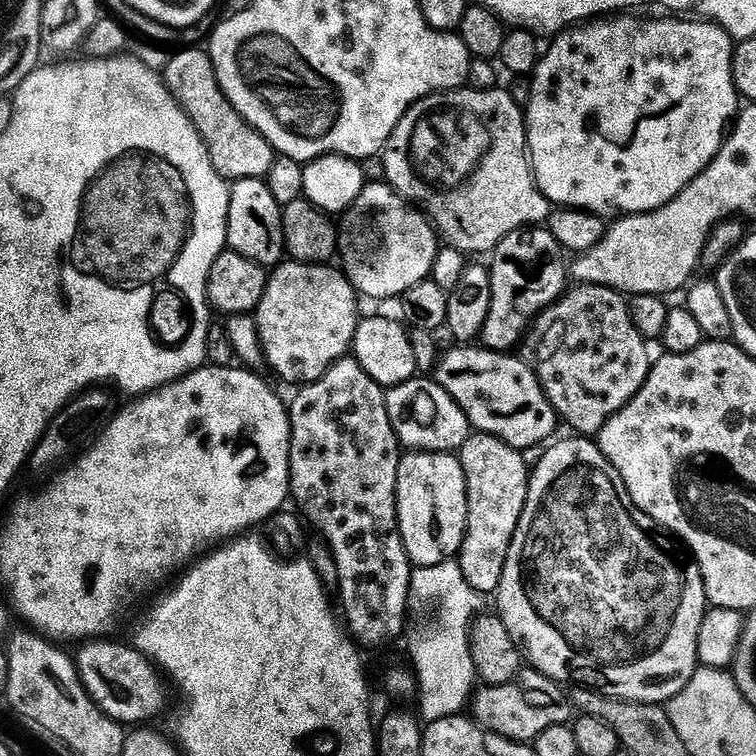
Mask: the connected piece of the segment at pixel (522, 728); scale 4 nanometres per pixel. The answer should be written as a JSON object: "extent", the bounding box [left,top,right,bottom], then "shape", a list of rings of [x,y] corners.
{"extent":[470,666,574,742],"shape":[[[531,666],[525,667],[502,686],[481,687],[471,701],[470,712],[476,723],[486,730],[517,742],[535,742],[542,730],[568,724],[574,716],[574,708],[565,689]]]}

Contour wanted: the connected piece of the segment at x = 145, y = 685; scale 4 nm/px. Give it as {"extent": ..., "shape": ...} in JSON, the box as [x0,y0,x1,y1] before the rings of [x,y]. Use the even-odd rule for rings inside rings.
{"extent":[74,638,164,726],"shape":[[[93,638],[83,641],[77,648],[80,649],[74,652],[74,659],[84,689],[117,724],[140,726],[143,720],[150,720],[161,712],[164,706],[163,679],[152,661],[131,643],[115,644],[112,638]]]}

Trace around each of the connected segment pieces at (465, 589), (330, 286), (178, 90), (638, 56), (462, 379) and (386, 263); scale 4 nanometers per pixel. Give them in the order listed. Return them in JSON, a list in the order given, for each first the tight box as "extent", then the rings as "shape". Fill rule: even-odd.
[{"extent":[411,559,481,722],"shape":[[[450,559],[438,566],[416,568],[412,574],[411,595],[415,599],[417,596],[420,600],[440,602],[436,625],[426,629],[412,648],[411,667],[414,669],[418,697],[420,696],[419,715],[428,722],[461,715],[469,707],[478,684],[468,634],[472,621],[481,611],[481,593],[472,589],[470,582],[466,582],[459,563]]]},{"extent":[254,262,358,386],"shape":[[[284,262],[269,275],[262,302],[256,308],[254,319],[260,346],[264,350],[267,367],[273,368],[284,380],[303,386],[322,378],[334,362],[345,359],[352,352],[352,339],[356,336],[356,299],[358,293],[343,271],[335,272],[332,266]]]},{"extent":[162,48,277,180],"shape":[[[188,48],[180,52],[165,68],[162,68],[164,83],[172,92],[172,97],[182,106],[182,110],[190,118],[190,122],[198,130],[208,148],[210,158],[214,162],[214,170],[224,180],[258,180],[267,177],[268,171],[277,158],[270,142],[254,130],[234,110],[234,106],[220,89],[216,71],[212,65],[212,57],[207,51]]]},{"extent":[524,14,742,218],"shape":[[[636,14],[596,18],[591,22],[564,29],[549,43],[553,43],[549,48],[543,49],[540,60],[536,63],[536,71],[530,77],[532,89],[528,92],[528,104],[524,108],[524,129],[528,139],[528,159],[532,162],[536,185],[553,206],[580,208],[583,212],[593,212],[596,216],[605,218],[653,212],[678,198],[678,194],[682,194],[682,190],[686,190],[686,186],[690,186],[690,182],[694,182],[694,178],[698,178],[698,174],[702,174],[702,170],[706,170],[712,159],[720,153],[726,133],[742,104],[732,73],[734,41],[725,28],[703,18],[676,19],[680,20],[639,20]]]},{"extent":[434,346,557,450],"shape":[[[452,346],[437,362],[434,379],[462,406],[476,432],[485,432],[521,450],[543,445],[557,435],[554,406],[542,390],[535,367],[519,355],[494,352],[483,346]]]},{"extent":[338,182,438,286],"shape":[[[372,182],[365,183],[362,194],[358,194],[358,198],[353,202],[351,208],[348,209],[346,215],[343,217],[344,228],[342,224],[342,231],[338,236],[338,244],[342,252],[352,252],[352,256],[356,256],[356,268],[360,268],[360,259],[368,260],[368,269],[374,270],[376,276],[384,276],[384,272],[388,272],[388,268],[408,268],[408,272],[404,272],[404,276],[408,276],[408,280],[412,280],[412,286],[418,286],[418,282],[429,279],[432,275],[432,267],[434,266],[434,258],[436,257],[436,250],[438,247],[438,233],[431,220],[424,215],[423,212],[417,210],[409,201],[405,200],[403,196],[399,196],[395,190],[386,182],[379,182],[380,184],[372,184]],[[360,252],[368,252],[368,256],[361,257]]]}]

